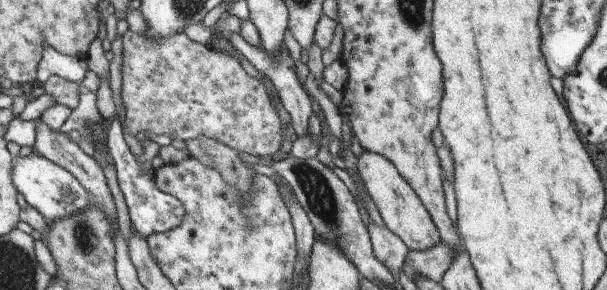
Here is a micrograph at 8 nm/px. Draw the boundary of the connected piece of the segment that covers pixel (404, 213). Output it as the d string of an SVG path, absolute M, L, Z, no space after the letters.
M363 151L358 157L357 169L374 205L386 227L400 237L408 251L426 251L440 242L438 229L416 191L398 173L391 161L372 151Z

